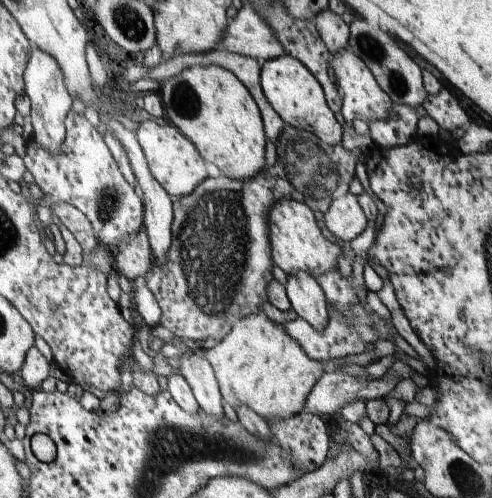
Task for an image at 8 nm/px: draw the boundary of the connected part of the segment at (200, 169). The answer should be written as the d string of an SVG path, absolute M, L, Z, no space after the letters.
M151 118L147 119L139 125L135 135L148 162L150 174L172 198L190 194L209 177L203 156L194 148L195 143L186 138L178 128L174 128L171 122L166 121L160 128L160 124L156 124Z

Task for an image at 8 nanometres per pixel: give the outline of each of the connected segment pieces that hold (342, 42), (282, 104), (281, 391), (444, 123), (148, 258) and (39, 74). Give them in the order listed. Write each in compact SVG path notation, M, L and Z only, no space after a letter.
M326 8L316 16L314 21L320 38L330 52L330 56L334 56L336 52L340 52L340 50L349 46L350 29L342 16L338 16L338 14L334 14L332 10Z
M290 54L266 60L261 66L261 87L270 106L282 118L286 126L296 126L298 130L312 132L322 142L336 146L343 140L343 126L338 123L336 116L324 99L322 85L316 77L298 58Z
M263 311L258 314L248 314L240 322L240 326L235 326L216 346L205 350L204 353L214 369L224 400L232 406L246 404L268 422L276 418L284 420L304 411L304 404L312 387L318 382L318 378L326 374L322 362L312 360L302 350L300 342L286 333L281 324L270 320Z
M440 88L440 92L436 92L436 96L428 94L426 100L422 102L422 106L427 115L436 121L439 128L444 128L448 132L454 134L454 130L460 129L469 121L468 115L462 110L460 102L456 100L456 96L448 90L448 88Z
M139 230L131 242L120 248L115 256L116 272L133 281L138 277L145 277L154 264L150 239L147 230Z
M36 48L31 52L24 78L26 79L24 92L31 102L32 137L36 142L40 142L40 146L46 147L52 154L57 155L60 152L60 146L66 140L66 114L72 108L72 96L70 96L63 70L54 55L48 54L42 48Z

